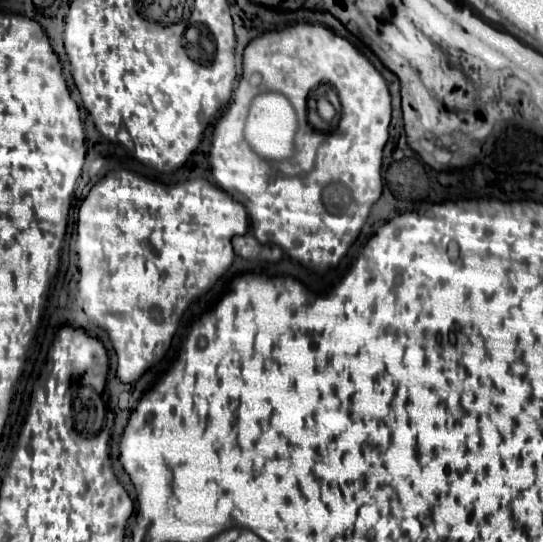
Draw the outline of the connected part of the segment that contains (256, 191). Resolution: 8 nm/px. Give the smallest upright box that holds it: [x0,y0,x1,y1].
[210,24,391,272]

